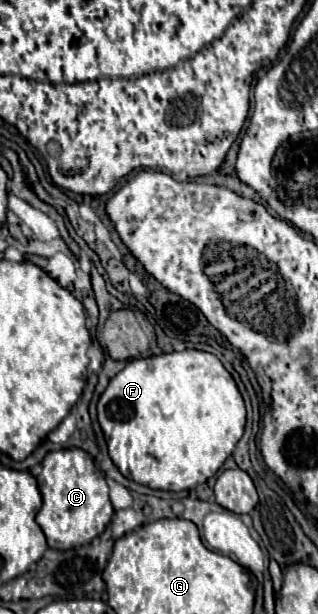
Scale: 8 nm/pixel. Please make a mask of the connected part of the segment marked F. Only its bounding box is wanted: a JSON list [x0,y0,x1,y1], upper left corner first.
[98,350,246,490]

